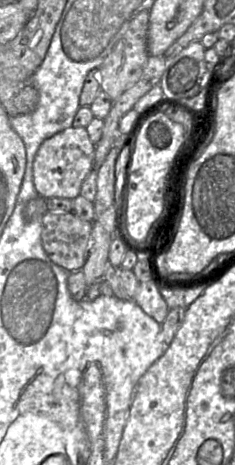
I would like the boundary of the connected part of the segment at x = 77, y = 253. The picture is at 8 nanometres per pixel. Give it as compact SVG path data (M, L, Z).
M50 212L43 216L41 241L49 259L67 272L82 270L90 245L92 222L77 217L73 212Z

